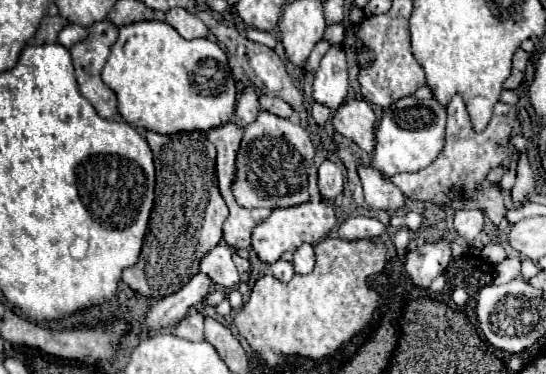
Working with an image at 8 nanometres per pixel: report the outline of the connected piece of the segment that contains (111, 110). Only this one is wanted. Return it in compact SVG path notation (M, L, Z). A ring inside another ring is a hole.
M100 21L100 23L94 23L90 29L88 29L88 37L74 43L70 47L70 55L72 55L72 63L74 63L74 69L76 69L76 79L78 79L78 87L82 91L82 95L92 103L92 107L98 111L98 115L102 115L104 119L112 119L118 115L118 101L116 101L116 93L104 85L102 81L102 67L104 63L108 61L110 57L110 51L114 47L118 39L118 27L110 21Z

